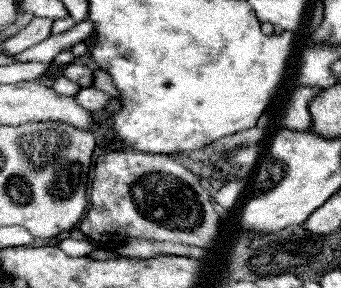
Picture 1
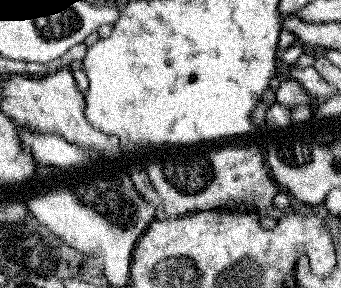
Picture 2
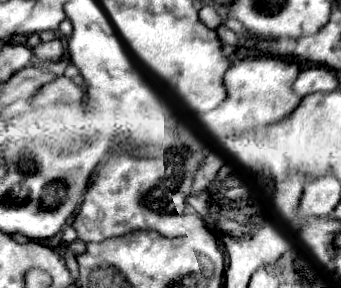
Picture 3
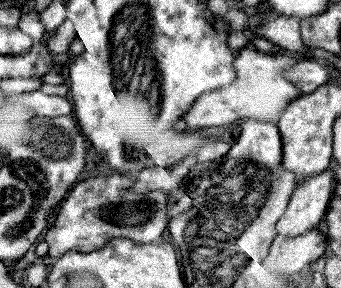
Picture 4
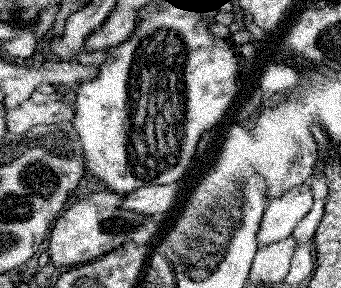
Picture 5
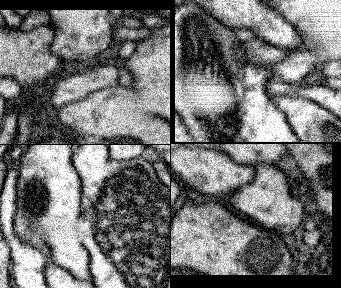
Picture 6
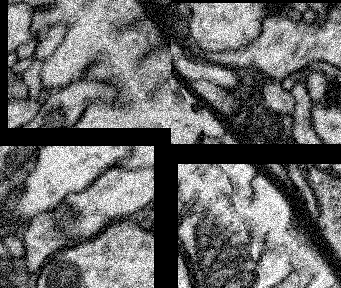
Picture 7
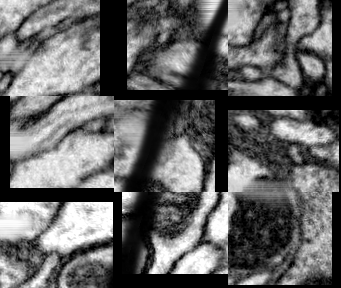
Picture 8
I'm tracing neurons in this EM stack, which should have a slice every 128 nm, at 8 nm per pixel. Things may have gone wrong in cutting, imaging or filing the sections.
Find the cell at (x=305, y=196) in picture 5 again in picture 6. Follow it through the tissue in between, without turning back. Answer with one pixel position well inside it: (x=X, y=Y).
(x=66, y=251)

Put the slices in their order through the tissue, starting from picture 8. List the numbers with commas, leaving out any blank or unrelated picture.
8, 7, 6, 5, 4, 3, 2, 1

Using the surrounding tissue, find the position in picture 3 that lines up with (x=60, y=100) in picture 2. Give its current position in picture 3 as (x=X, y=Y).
(x=255, y=86)

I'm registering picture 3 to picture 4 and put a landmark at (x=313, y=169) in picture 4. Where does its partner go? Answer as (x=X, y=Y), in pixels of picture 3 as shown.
(x=304, y=186)

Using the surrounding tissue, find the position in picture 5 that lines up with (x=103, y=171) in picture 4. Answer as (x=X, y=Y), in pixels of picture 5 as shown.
(x=116, y=183)

